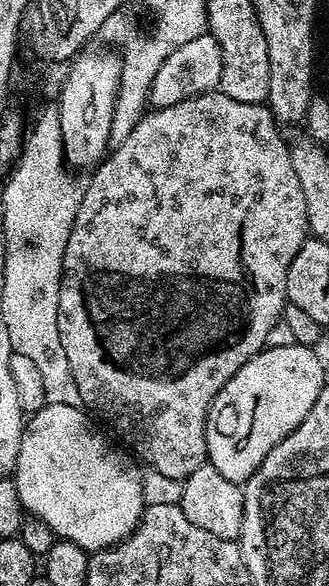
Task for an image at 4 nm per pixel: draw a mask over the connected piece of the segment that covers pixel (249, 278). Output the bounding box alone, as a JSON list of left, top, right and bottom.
[58,92,310,480]

